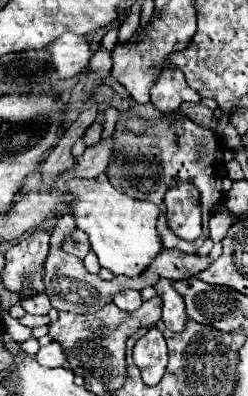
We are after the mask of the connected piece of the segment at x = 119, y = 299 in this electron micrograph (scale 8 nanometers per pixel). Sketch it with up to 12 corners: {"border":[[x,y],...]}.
{"border":[[125,289],[113,303],[131,313],[141,305],[141,293]]}

